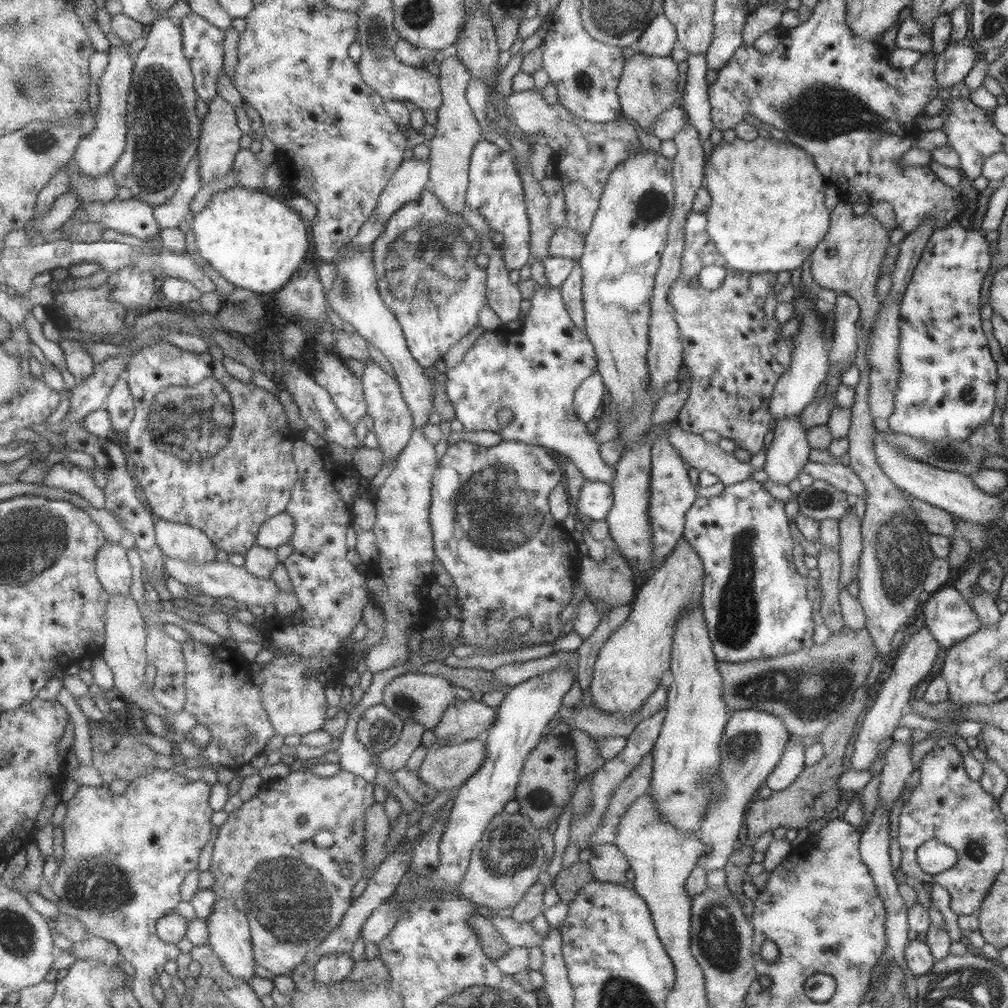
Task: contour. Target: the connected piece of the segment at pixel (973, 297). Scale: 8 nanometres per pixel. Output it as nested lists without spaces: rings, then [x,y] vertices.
[[[961,226],[933,229],[925,243],[913,274],[899,302],[900,323],[899,371],[897,390],[893,396],[893,411],[888,416],[888,428],[895,433],[925,440],[949,437],[967,439],[973,428],[984,424],[995,406],[997,379],[996,362],[991,358],[987,340],[981,330],[979,309],[984,300],[984,285],[991,256],[985,234]]]

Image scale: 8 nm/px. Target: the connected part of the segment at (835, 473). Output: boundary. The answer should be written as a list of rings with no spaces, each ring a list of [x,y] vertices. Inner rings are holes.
[[[807,462],[802,469],[812,479],[827,481],[837,490],[841,490],[851,496],[853,500],[859,497],[863,501],[866,499],[864,484],[849,466],[843,466],[841,463],[831,465]]]

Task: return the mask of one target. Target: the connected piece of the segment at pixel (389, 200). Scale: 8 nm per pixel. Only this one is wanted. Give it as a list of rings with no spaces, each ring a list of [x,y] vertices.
[[[414,156],[405,159],[399,166],[391,182],[379,197],[379,204],[374,211],[374,218],[382,220],[385,227],[389,219],[408,202],[421,198],[423,191],[430,186],[432,164],[429,158],[416,159]]]

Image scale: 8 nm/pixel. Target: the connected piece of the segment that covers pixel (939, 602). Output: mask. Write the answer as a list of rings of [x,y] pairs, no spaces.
[[[942,587],[923,598],[922,611],[921,622],[938,646],[950,647],[981,627],[974,610],[953,587]]]

